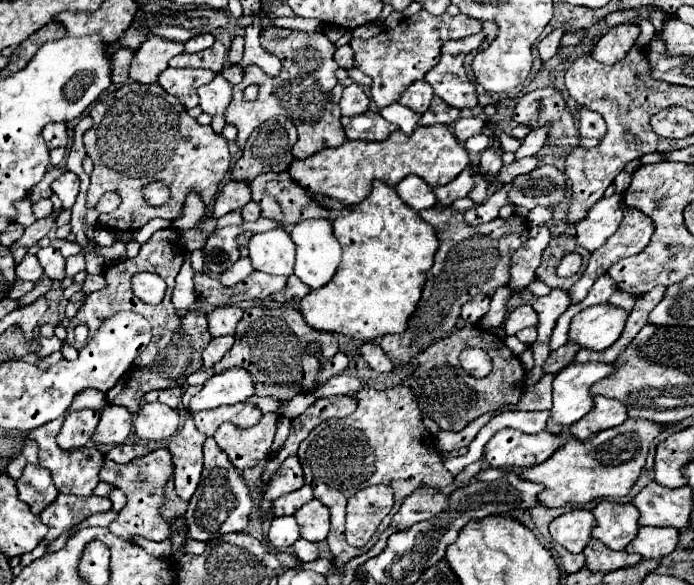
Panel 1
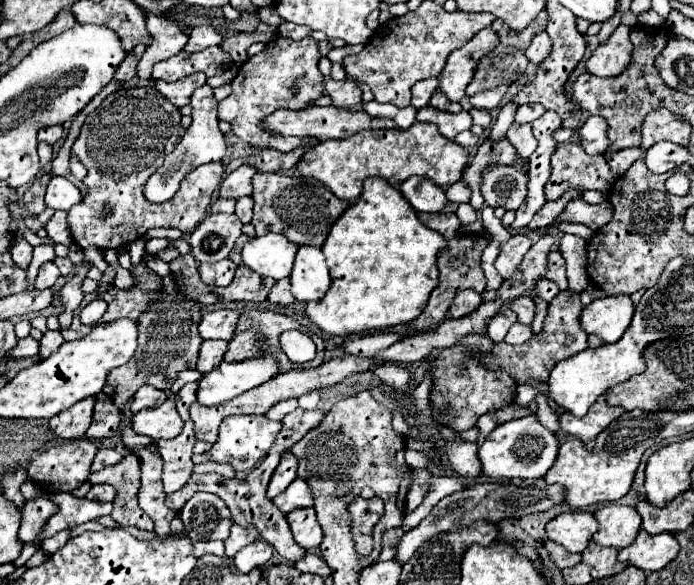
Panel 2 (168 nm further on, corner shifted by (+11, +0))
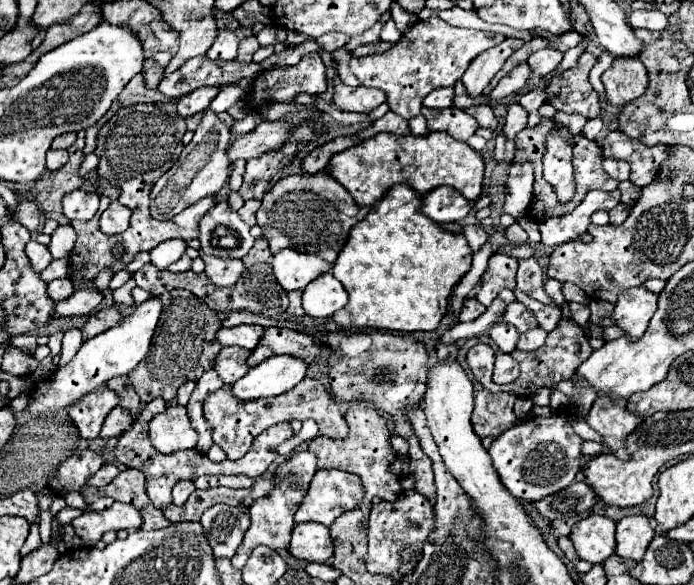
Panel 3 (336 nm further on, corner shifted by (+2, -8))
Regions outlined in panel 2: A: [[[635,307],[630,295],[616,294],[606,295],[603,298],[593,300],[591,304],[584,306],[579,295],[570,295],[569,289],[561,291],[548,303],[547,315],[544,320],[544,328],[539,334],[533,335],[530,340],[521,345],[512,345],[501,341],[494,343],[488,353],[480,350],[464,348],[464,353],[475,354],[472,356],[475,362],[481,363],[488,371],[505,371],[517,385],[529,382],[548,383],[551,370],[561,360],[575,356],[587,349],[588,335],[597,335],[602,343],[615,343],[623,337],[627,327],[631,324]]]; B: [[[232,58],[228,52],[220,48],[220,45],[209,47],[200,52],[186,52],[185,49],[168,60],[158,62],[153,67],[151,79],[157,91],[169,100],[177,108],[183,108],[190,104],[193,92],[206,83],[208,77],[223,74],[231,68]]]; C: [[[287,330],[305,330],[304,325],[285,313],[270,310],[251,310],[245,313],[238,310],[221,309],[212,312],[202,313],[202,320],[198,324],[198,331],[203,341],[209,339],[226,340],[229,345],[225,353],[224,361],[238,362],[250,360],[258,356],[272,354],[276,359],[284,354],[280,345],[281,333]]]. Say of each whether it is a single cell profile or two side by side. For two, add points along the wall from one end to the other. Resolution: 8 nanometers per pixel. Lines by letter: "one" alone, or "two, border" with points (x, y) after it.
A: two, border (584, 306), (579, 314), (579, 322), (587, 335)
B: two, border (207, 77), (201, 72), (195, 72), (174, 81), (157, 80), (154, 82)
C: two, border (242, 313), (237, 320), (235, 334), (228, 343)

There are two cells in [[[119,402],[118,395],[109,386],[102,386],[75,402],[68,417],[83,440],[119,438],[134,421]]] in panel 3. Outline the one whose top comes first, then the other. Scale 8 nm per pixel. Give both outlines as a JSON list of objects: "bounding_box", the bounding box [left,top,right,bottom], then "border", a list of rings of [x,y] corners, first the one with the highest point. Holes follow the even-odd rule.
[{"bounding_box":[68,386,119,440],"border":[[[102,386],[75,402],[69,409],[68,417],[83,440],[94,440],[99,437],[104,419],[119,406],[119,402],[118,395],[109,386]]]},{"bounding_box":[99,406,134,438],"border":[[[116,406],[104,419],[99,438],[119,438],[131,428],[134,419],[125,408]]]}]

